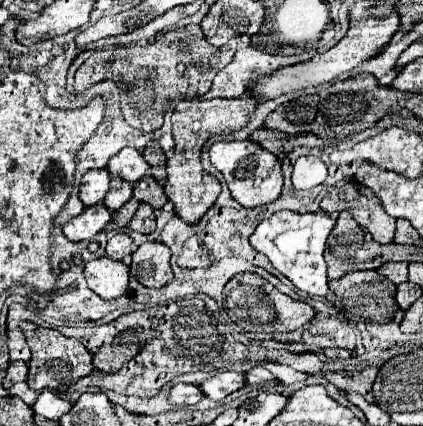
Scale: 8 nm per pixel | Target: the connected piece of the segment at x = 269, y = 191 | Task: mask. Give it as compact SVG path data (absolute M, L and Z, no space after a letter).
M220 141L210 147L210 161L212 165L224 175L228 189L232 191L232 197L244 205L244 207L258 207L272 203L280 197L284 175L282 175L282 163L276 159L276 155L264 151L256 141Z

